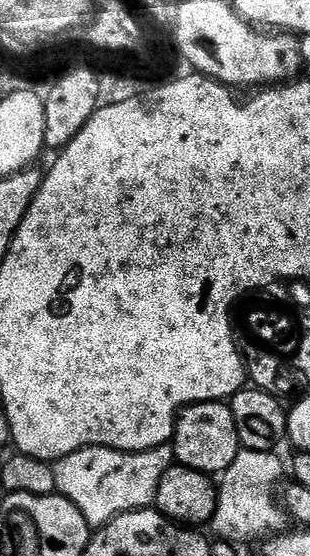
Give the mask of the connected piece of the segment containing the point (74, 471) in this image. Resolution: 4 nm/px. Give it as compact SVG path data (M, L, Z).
M171 445L155 447L152 451L114 451L112 447L82 447L63 459L54 460L55 490L64 495L85 517L93 529L103 527L109 520L126 511L150 508L155 501L159 482L176 462Z

